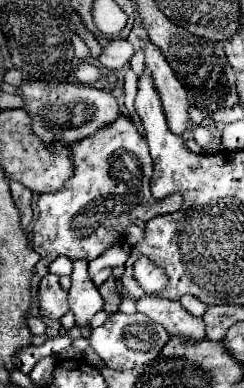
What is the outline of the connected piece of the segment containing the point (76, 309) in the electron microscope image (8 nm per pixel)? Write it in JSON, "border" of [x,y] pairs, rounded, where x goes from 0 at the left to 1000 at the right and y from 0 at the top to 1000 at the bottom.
{"border":[[[348,670],[299,675],[291,727],[299,727],[299,737],[283,747],[283,799],[307,809],[307,840],[357,840],[365,825],[422,794],[422,768],[357,706],[357,675]]]}

